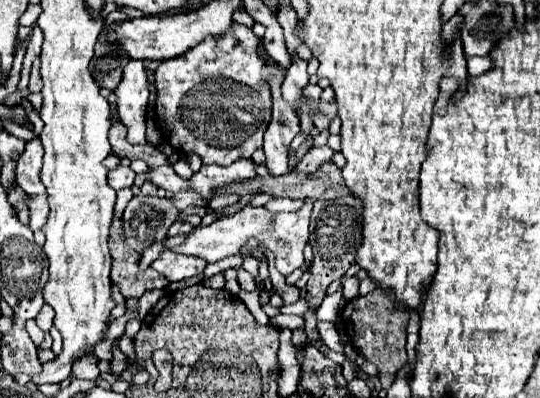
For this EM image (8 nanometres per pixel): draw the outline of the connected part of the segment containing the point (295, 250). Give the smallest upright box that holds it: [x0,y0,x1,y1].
[173,199,313,277]

